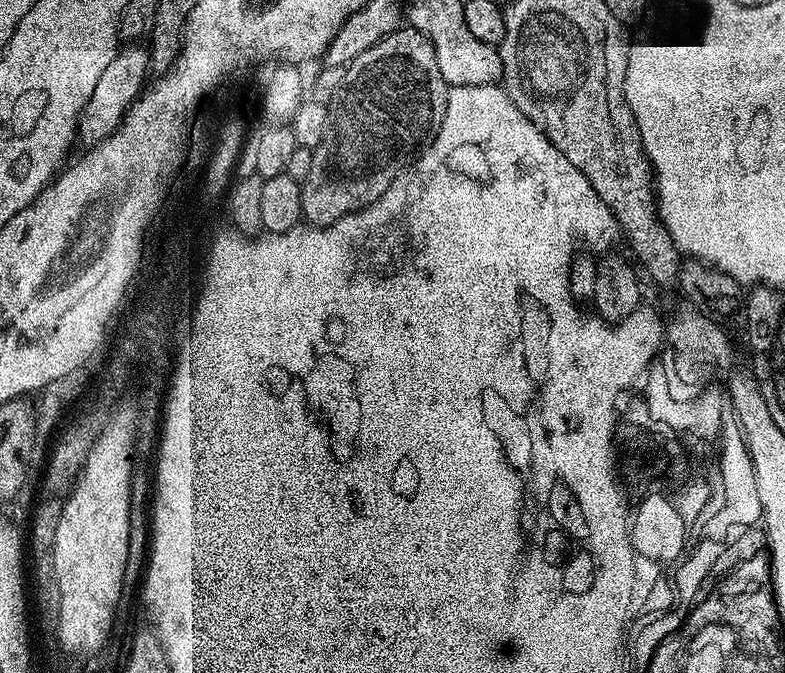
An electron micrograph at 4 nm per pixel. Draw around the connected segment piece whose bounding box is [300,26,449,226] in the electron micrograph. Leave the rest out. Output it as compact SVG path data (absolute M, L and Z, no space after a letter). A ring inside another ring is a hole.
M401 26L398 31L392 32L385 40L379 40L374 46L370 46L370 50L358 54L358 58L354 58L352 63L347 65L340 84L331 95L330 103L328 104L328 125L324 131L324 137L318 147L312 149L310 174L306 174L306 178L302 181L302 187L300 189L300 193L302 194L302 210L304 211L303 219L307 221L309 225L323 226L338 222L338 218L342 218L346 214L361 212L363 208L370 207L370 205L379 198L382 191L382 180L380 184L380 120L384 120L385 166L388 168L396 168L392 170L407 170L415 164L417 156L436 141L436 135L442 126L442 118L446 118L448 89L449 84L443 80L442 74L439 73L435 48L428 38L424 37L418 29L409 26Z

